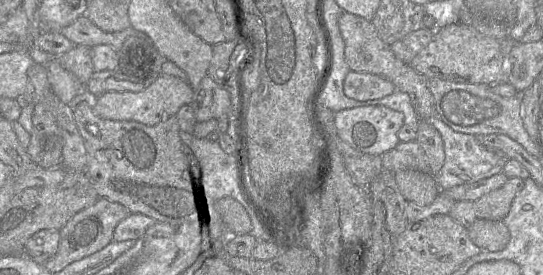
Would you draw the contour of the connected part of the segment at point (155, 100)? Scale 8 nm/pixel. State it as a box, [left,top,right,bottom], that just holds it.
[93,74,194,126]

